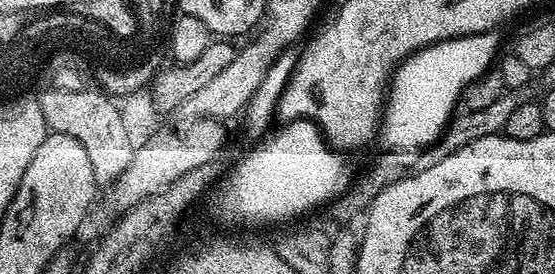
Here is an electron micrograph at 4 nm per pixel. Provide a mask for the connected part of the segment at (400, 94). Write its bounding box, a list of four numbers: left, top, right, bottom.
[378,31,499,152]

